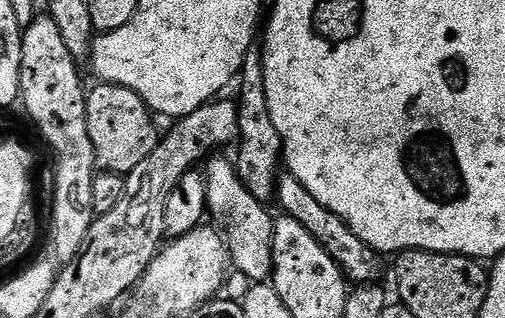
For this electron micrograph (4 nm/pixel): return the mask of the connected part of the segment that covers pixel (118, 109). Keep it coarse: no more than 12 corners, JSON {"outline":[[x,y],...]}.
{"outline":[[95,84],[87,127],[100,171],[126,176],[161,130],[129,88]]}

